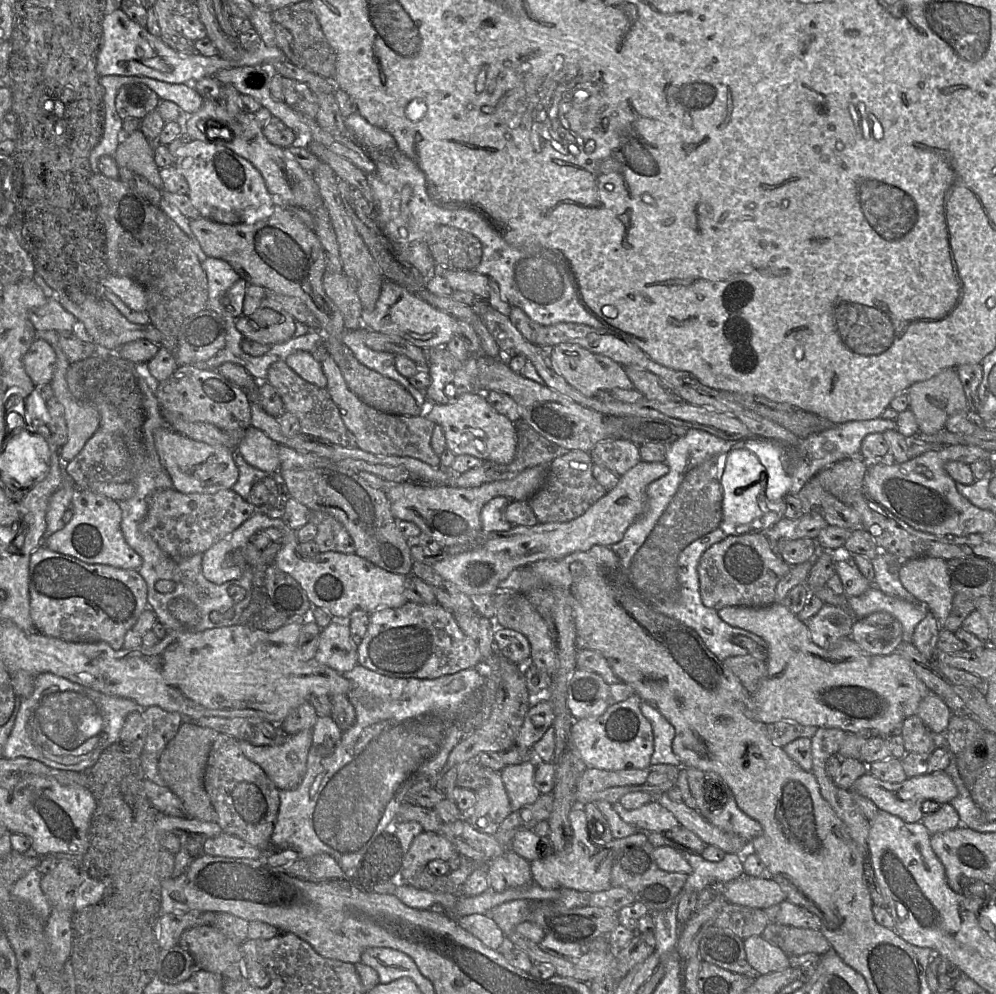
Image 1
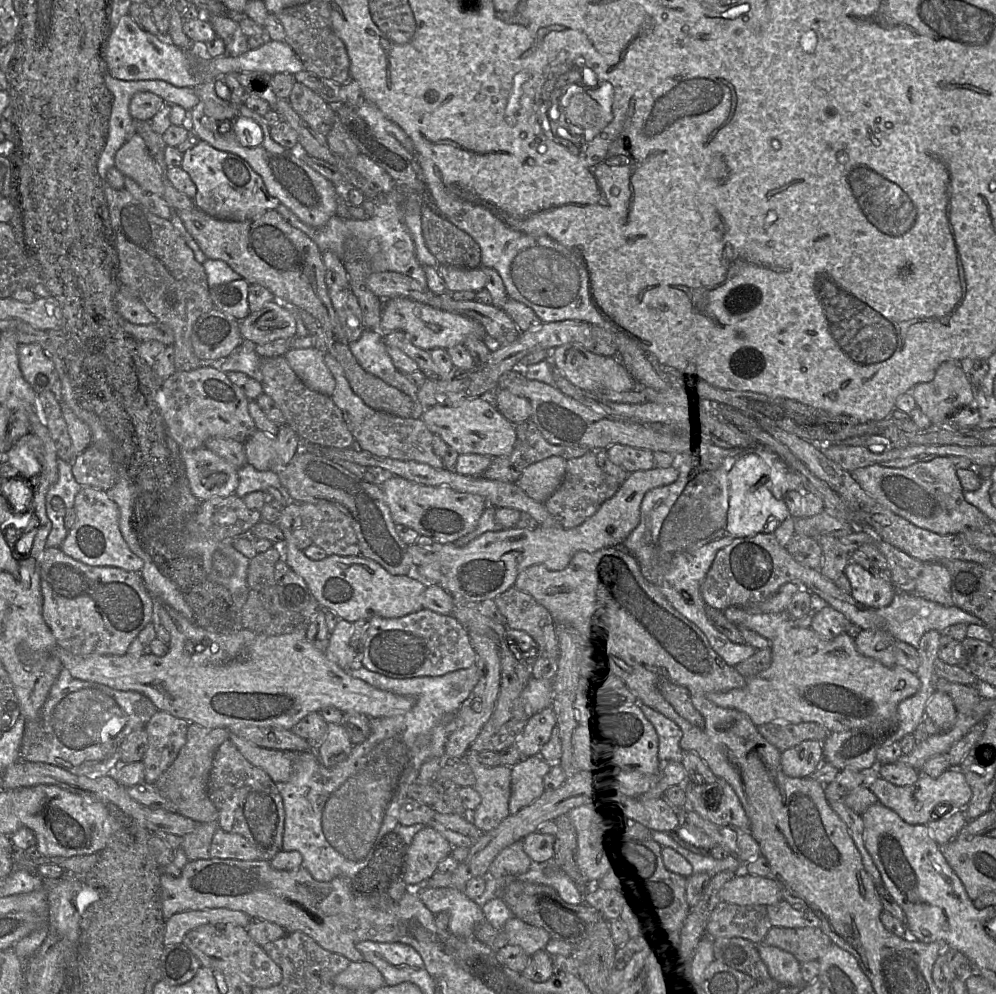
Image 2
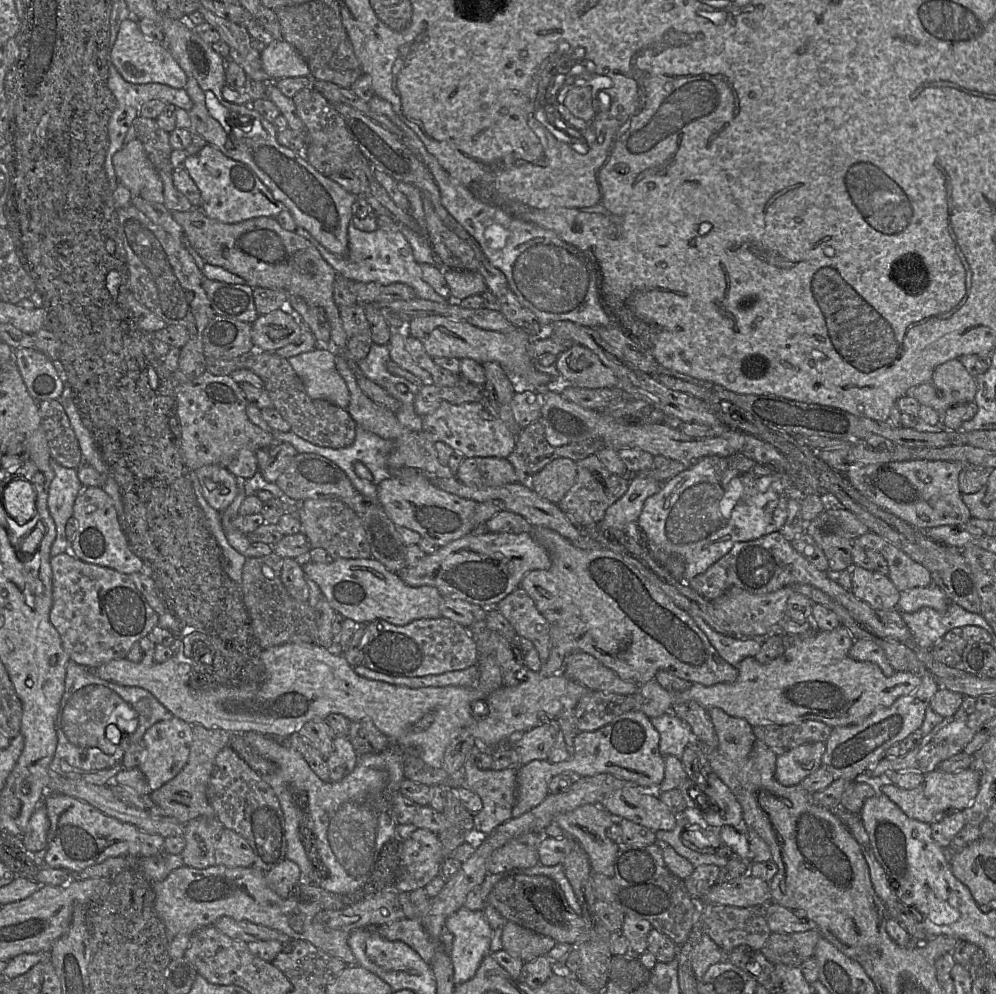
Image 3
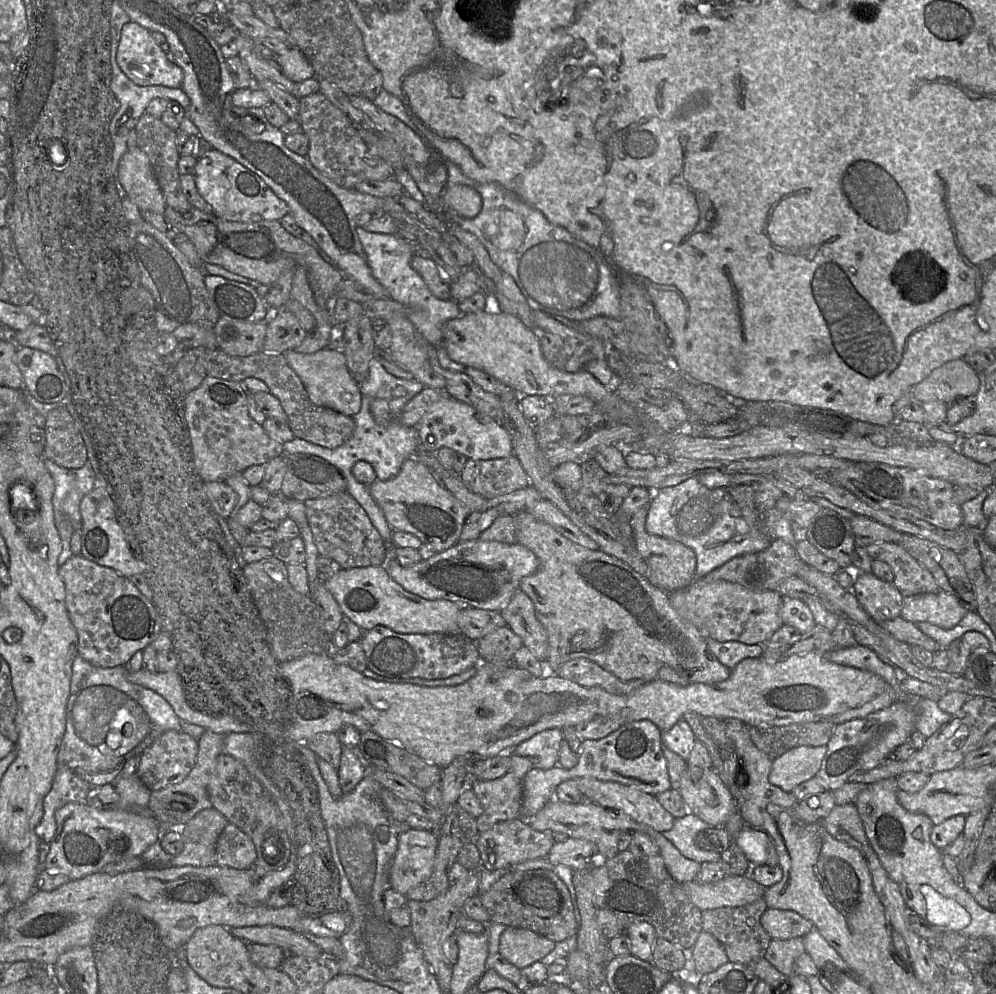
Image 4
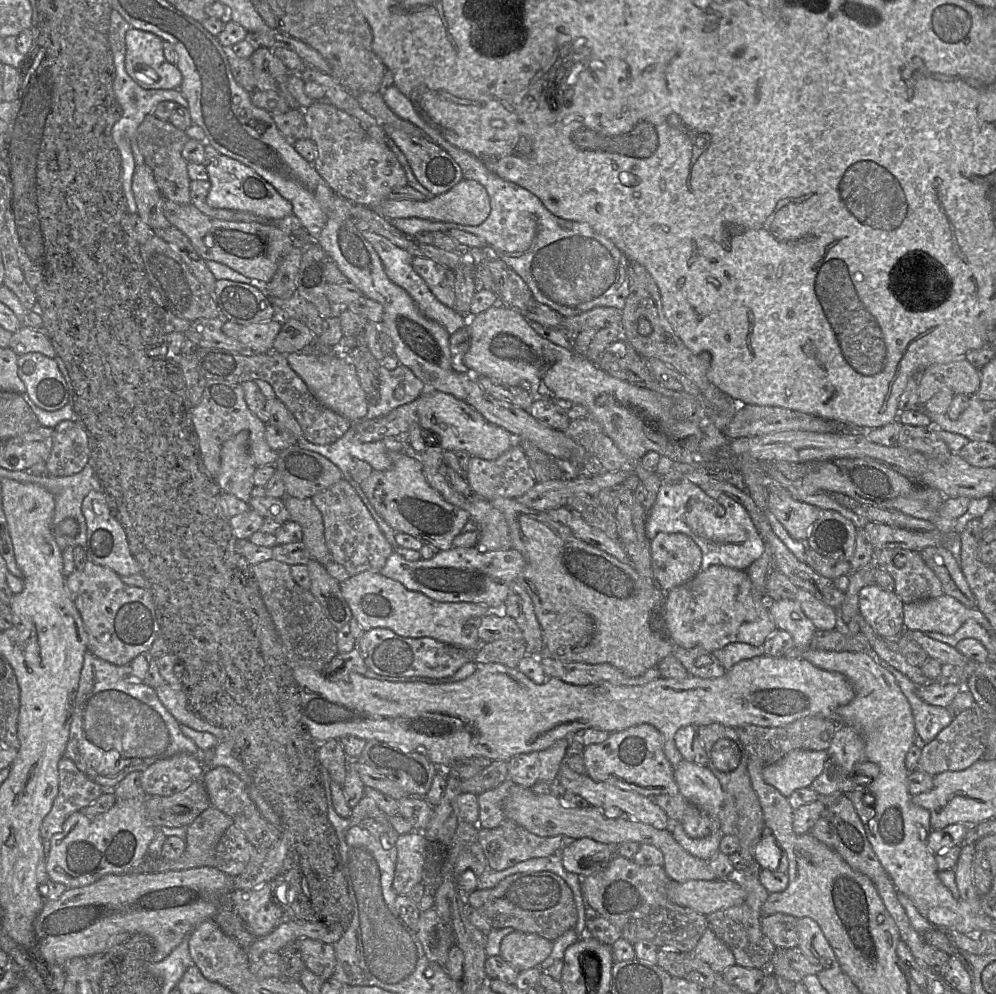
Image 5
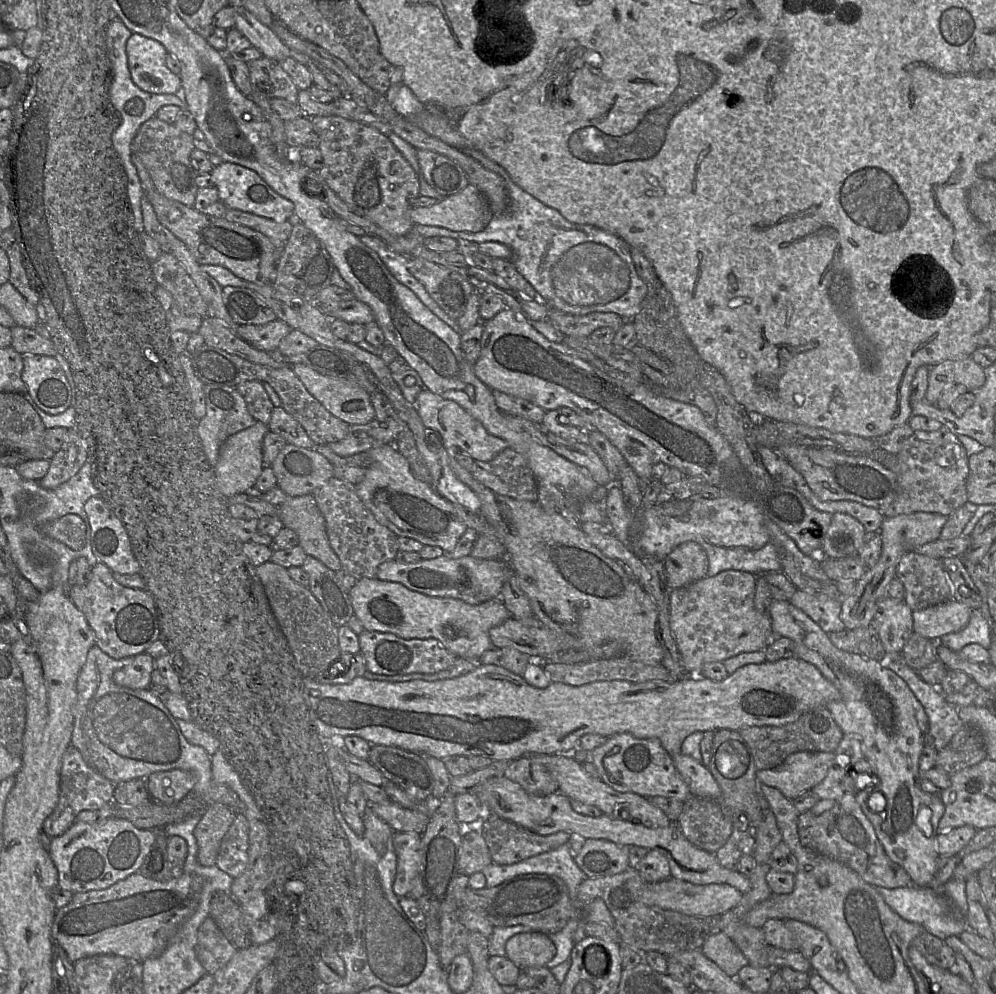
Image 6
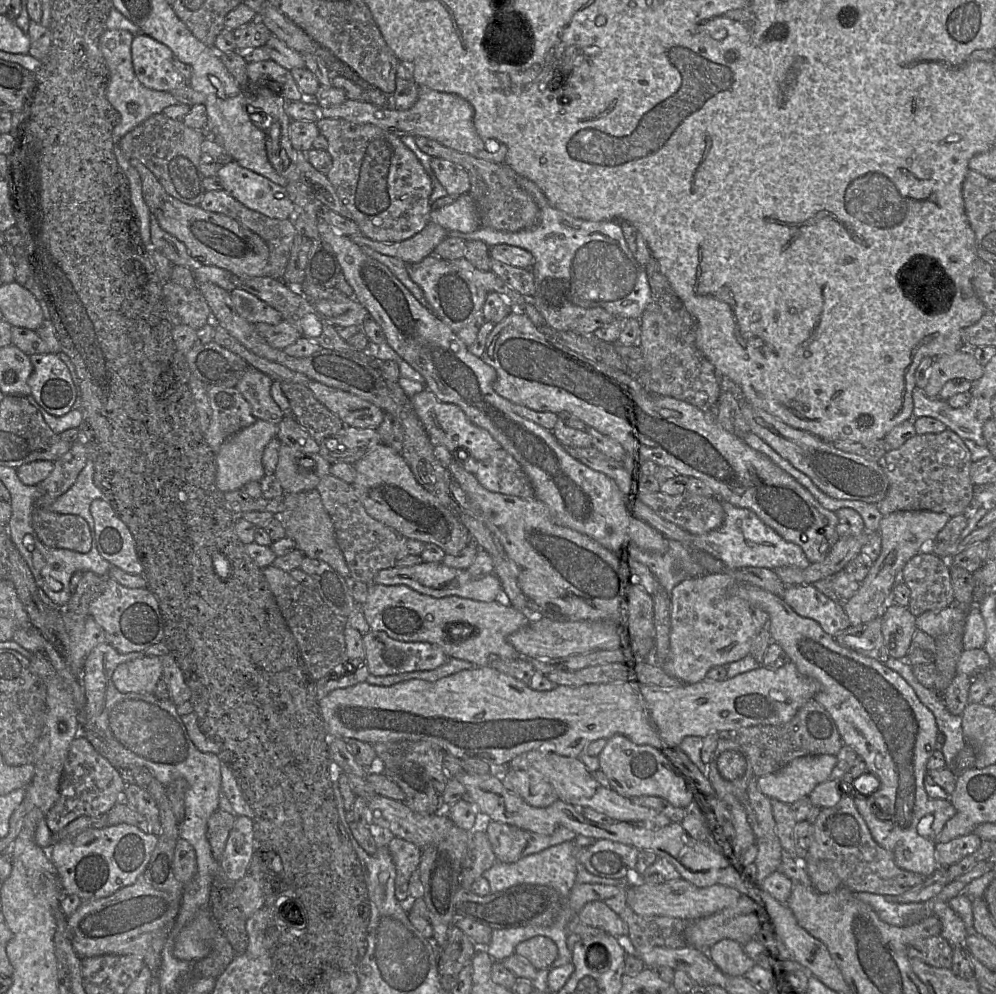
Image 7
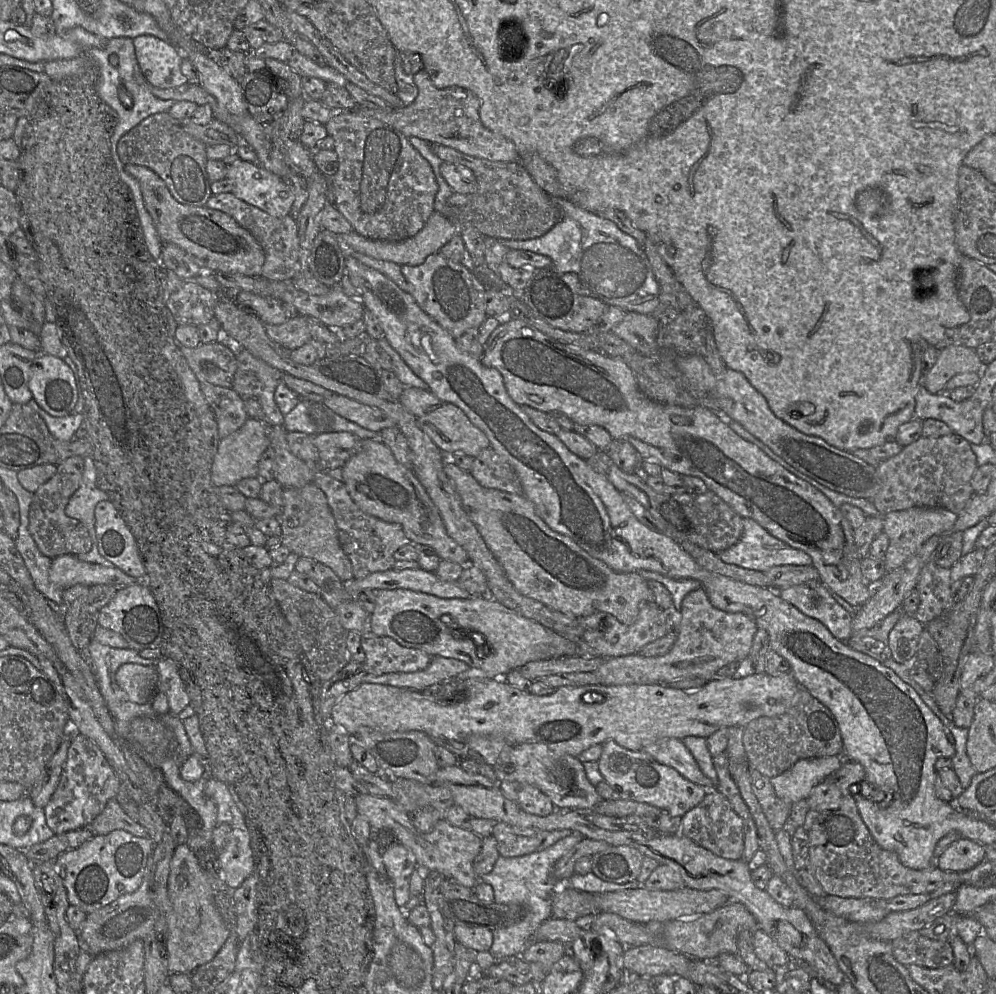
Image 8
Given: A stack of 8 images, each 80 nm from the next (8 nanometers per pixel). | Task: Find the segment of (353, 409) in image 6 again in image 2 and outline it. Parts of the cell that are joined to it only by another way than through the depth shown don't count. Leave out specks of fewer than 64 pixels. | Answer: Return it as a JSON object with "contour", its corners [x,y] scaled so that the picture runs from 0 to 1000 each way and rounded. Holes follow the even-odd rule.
{"contour":[[[317,350],[292,351],[285,357],[290,368],[308,389],[332,399],[337,384],[325,358],[326,355]]]}

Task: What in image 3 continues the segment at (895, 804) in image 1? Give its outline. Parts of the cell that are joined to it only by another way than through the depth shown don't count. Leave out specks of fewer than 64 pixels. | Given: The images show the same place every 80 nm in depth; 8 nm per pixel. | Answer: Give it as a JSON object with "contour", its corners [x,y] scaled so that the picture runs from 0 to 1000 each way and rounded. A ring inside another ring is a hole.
{"contour":[[[976,774],[961,777],[946,777],[939,775],[928,780],[927,787],[919,794],[907,794],[891,785],[886,785],[882,796],[889,799],[913,823],[935,830],[944,826],[950,819],[968,816],[979,804],[984,789],[984,780]]]}

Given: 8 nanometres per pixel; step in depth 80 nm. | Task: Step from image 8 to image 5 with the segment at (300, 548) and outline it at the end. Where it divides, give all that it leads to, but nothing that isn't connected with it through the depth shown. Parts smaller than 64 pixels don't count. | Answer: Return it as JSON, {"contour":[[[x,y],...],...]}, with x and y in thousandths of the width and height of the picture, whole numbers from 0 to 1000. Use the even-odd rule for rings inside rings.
{"contour":[[[286,498],[283,502],[291,523],[298,525],[303,531],[303,544],[312,561],[326,569],[334,561],[326,545],[323,518],[313,501],[301,502]]]}

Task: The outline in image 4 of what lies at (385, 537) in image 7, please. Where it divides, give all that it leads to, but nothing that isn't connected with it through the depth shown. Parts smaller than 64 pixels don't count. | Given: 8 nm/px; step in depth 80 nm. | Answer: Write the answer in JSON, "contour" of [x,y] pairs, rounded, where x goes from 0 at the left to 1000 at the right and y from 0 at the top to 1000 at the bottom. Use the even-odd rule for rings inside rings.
{"contour":[[[349,495],[305,504],[310,530],[320,557],[336,563],[344,572],[385,569],[388,545],[363,509]]]}

